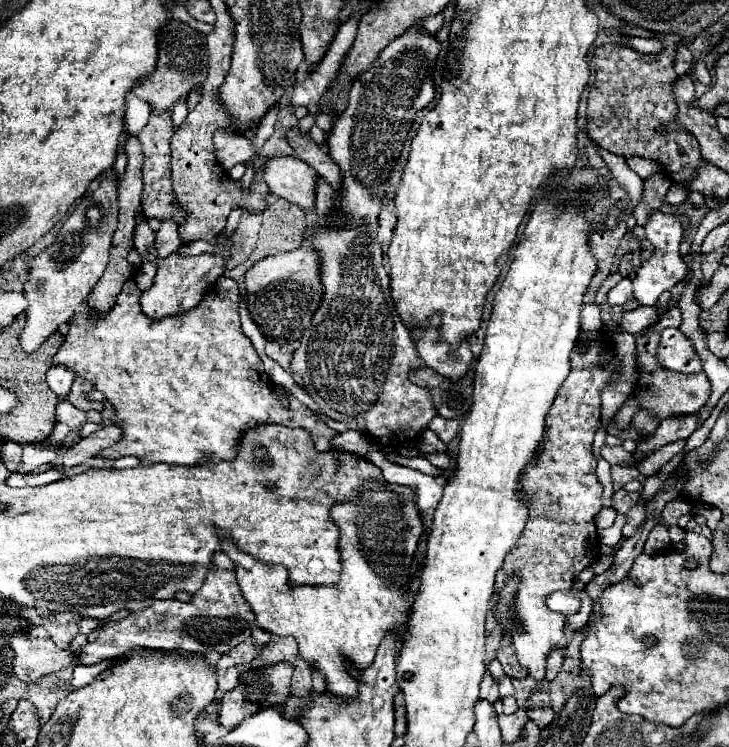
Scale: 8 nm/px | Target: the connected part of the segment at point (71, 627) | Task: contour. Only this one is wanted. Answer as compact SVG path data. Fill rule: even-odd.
M70 622L70 624L66 624L66 626L56 626L56 624L52 624L52 632L48 632L48 634L50 634L50 638L54 640L54 644L56 644L58 648L68 648L70 640L78 634L78 626L76 626L76 622Z

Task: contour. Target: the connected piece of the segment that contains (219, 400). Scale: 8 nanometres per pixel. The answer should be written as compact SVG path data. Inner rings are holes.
M220 276L214 288L204 294L202 302L196 308L154 320L144 316L140 308L142 290L136 286L134 278L130 278L108 312L100 316L98 312L90 310L88 314L76 314L72 318L70 330L52 360L54 364L70 366L78 376L90 380L96 390L104 392L104 396L116 408L114 424L124 430L124 436L118 444L114 444L114 450L102 452L102 456L122 458L132 454L138 456L142 464L170 462L190 466L204 460L226 460L236 456L236 444L240 436L264 422L284 424L288 428L306 428L318 450L330 450L330 438L334 436L334 430L324 422L318 422L312 416L310 408L300 404L294 396L290 396L290 410L280 406L272 390L272 382L264 374L264 364L258 352L254 350L250 338L242 332L238 294L238 284L232 278Z

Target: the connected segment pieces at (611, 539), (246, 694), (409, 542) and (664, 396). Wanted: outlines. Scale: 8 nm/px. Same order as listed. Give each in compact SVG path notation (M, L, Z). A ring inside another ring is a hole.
M618 513L613 526L607 529L597 530L598 540L601 544L615 546L619 543L622 536L622 528L626 522L626 516Z
M280 662L274 666L264 666L264 668L256 668L256 670L248 670L240 676L240 684L226 692L222 698L222 708L220 708L220 724L226 730L234 730L244 718L264 710L264 708L274 708L278 704L282 704L288 696L290 696L290 678L292 678L292 664L288 662Z
M368 482L362 488L362 498L350 500L344 504L336 504L332 510L332 518L340 526L340 550L344 556L344 568L340 576L340 584L334 586L296 586L288 588L288 572L284 566L262 564L252 556L236 550L234 544L228 540L226 534L220 534L226 542L222 550L232 558L236 564L236 578L242 590L242 596L250 604L256 622L262 630L276 634L276 636L294 636L298 642L298 650L304 662L312 664L324 678L328 692L334 696L356 698L358 694L358 680L348 672L348 664L356 670L364 670L372 664L380 642L394 632L398 642L404 642L408 634L408 618L414 600L414 592L410 588L410 564L418 546L418 540L424 532L424 524L414 502L400 502L396 500L394 492L388 492L384 486L376 482Z
M646 332L646 334L636 336L640 376L638 376L638 384L634 388L634 394L640 398L640 408L646 408L646 410L658 414L660 418L666 418L672 414L694 414L704 406L704 402L708 402L710 392L712 392L712 384L710 384L704 370L684 374L660 368L656 364L656 340L658 340L658 336L660 336L660 332Z

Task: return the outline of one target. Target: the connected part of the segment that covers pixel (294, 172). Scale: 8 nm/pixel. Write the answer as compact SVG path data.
M292 156L268 158L264 164L264 182L272 194L300 204L304 210L314 206L316 172L302 160Z

